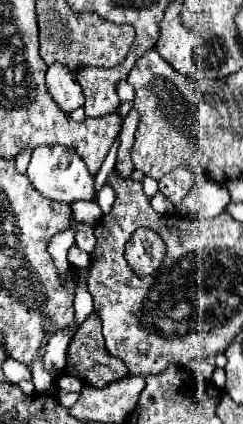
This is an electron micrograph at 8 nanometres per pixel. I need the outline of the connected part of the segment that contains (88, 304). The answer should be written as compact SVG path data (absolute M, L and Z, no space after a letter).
M78 269L78 277L76 277L78 285L76 285L76 301L74 301L74 309L76 309L76 323L80 325L92 311L92 295L86 289L86 269Z

